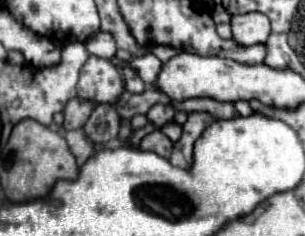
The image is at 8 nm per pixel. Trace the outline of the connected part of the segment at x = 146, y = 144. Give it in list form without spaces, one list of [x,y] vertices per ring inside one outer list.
[[[153,130],[151,134],[147,134],[141,144],[139,144],[141,150],[151,150],[163,158],[169,158],[171,156],[171,150],[173,150],[173,142],[169,142],[169,138],[161,132],[161,130]]]

